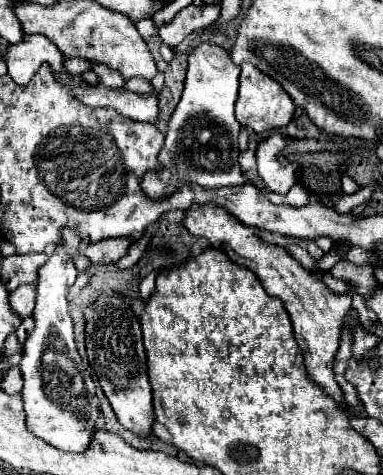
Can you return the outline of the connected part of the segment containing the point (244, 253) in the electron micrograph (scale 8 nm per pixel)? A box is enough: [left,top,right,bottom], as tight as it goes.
[181,203,356,411]

